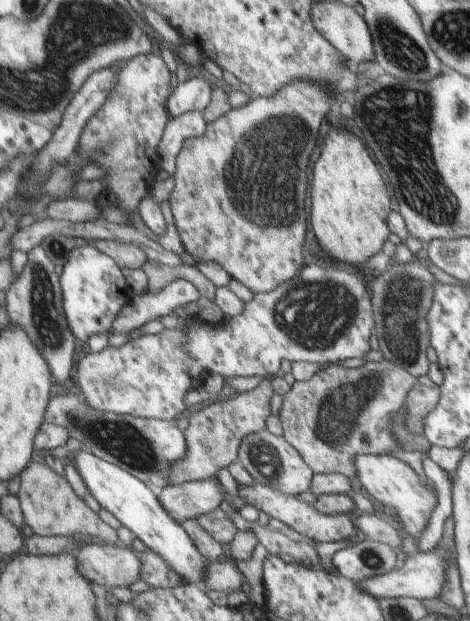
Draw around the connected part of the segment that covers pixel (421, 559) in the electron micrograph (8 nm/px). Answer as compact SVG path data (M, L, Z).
M448 516L443 523L441 540L434 549L429 553L400 556L400 563L396 569L360 580L357 584L361 591L374 597L376 601L382 598L416 598L422 600L437 597L443 584L445 565L448 560L454 558L452 555L453 529L453 517Z

